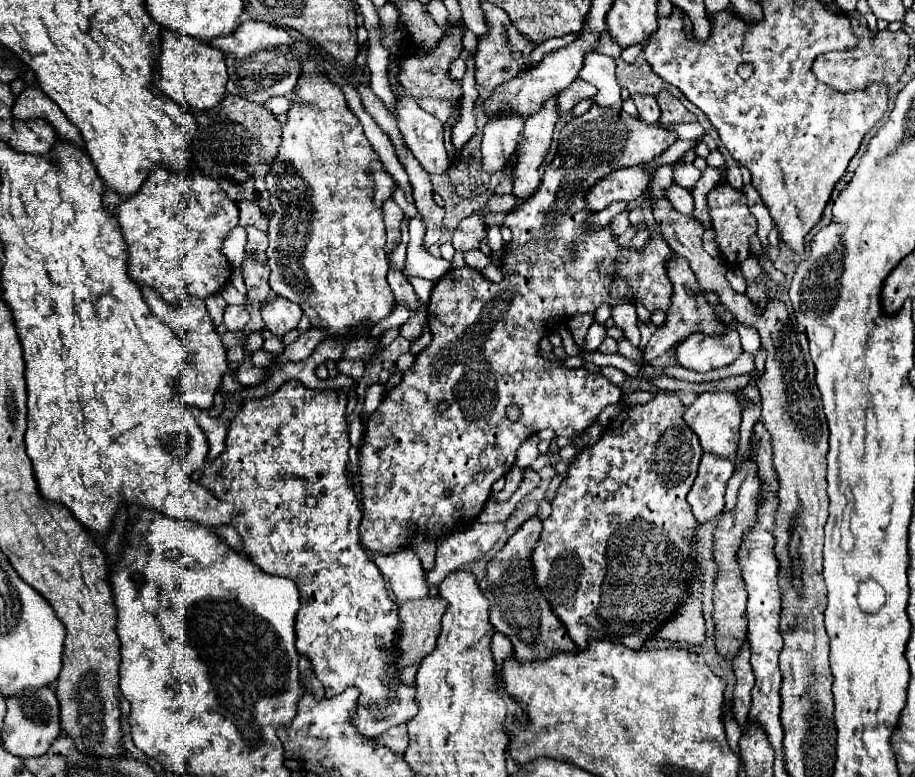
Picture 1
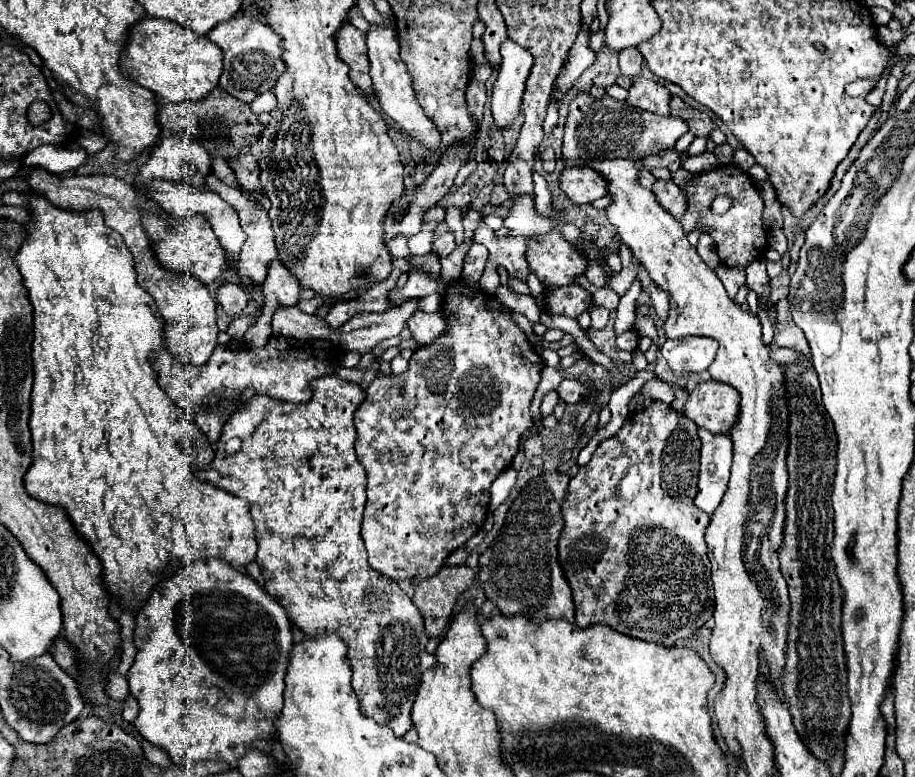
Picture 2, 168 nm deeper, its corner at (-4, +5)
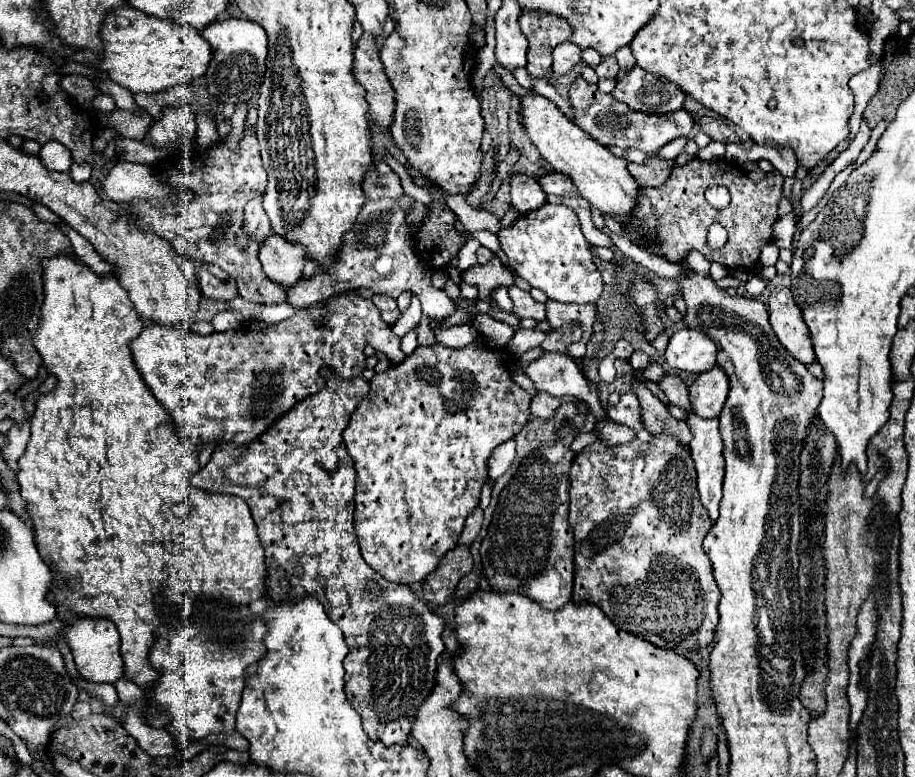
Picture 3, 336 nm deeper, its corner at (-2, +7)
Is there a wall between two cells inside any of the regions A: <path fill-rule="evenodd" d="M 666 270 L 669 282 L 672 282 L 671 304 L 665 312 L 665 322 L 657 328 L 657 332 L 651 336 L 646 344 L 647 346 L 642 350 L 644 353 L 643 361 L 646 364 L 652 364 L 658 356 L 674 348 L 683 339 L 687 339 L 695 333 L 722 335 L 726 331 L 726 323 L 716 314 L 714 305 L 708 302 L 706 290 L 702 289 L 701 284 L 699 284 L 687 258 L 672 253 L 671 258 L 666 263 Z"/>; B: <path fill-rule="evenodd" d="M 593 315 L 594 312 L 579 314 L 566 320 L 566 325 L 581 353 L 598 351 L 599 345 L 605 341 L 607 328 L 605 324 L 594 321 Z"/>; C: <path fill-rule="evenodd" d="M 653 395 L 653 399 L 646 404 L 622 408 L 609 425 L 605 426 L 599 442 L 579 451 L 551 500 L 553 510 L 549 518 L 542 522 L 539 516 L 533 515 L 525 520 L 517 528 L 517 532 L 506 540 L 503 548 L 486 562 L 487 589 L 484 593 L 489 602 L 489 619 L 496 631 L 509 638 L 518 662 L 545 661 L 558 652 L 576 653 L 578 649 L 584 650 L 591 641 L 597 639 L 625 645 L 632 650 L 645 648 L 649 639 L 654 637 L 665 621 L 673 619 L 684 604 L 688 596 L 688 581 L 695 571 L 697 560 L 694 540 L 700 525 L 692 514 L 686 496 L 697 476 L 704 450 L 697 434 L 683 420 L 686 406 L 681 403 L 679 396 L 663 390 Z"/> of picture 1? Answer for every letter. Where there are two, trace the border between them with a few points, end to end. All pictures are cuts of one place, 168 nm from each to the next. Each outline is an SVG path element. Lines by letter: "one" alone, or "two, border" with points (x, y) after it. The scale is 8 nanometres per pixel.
A: one
B: two, border (594, 321), (584, 335), (584, 347), (588, 352)
C: two, border (542, 522), (540, 534), (531, 554), (533, 576), (549, 607), (578, 648)

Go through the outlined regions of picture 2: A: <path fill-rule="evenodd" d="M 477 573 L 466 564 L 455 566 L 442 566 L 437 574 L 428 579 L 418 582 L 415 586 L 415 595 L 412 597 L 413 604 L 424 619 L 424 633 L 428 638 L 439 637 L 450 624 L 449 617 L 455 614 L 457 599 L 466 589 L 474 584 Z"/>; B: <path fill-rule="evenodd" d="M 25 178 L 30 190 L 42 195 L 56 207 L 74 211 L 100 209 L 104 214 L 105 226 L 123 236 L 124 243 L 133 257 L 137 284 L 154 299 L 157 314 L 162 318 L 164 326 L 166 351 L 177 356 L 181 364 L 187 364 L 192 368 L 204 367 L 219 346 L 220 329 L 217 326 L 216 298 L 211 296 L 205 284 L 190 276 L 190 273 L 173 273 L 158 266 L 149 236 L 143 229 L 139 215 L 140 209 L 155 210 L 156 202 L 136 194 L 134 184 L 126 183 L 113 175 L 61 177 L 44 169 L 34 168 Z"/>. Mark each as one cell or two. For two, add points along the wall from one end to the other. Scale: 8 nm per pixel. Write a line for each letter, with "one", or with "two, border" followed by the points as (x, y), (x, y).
A: one
B: one

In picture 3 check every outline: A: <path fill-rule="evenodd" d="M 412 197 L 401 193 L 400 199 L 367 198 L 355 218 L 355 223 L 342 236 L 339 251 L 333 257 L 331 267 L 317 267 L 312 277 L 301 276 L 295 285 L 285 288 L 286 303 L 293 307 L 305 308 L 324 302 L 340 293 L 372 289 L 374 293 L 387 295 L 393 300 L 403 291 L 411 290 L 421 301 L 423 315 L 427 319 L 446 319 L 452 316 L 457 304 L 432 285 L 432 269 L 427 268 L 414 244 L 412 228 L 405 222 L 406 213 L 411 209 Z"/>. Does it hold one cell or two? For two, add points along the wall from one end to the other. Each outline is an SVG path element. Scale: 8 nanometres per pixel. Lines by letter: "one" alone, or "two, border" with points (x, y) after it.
A: one

